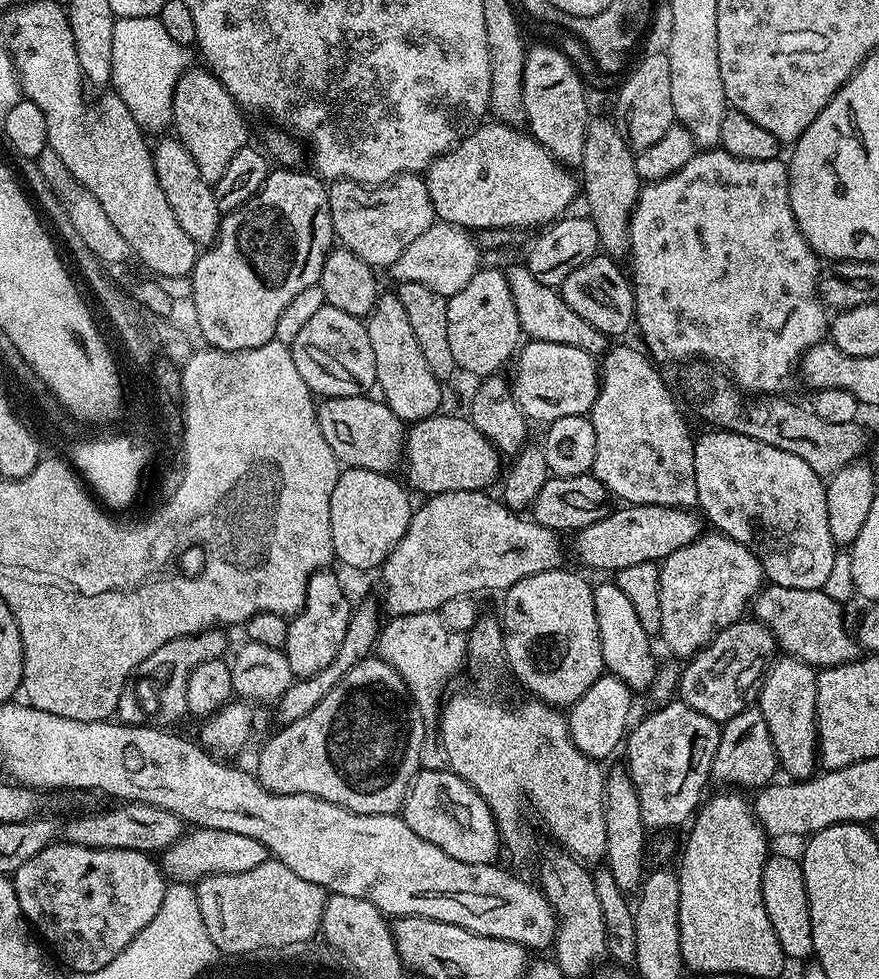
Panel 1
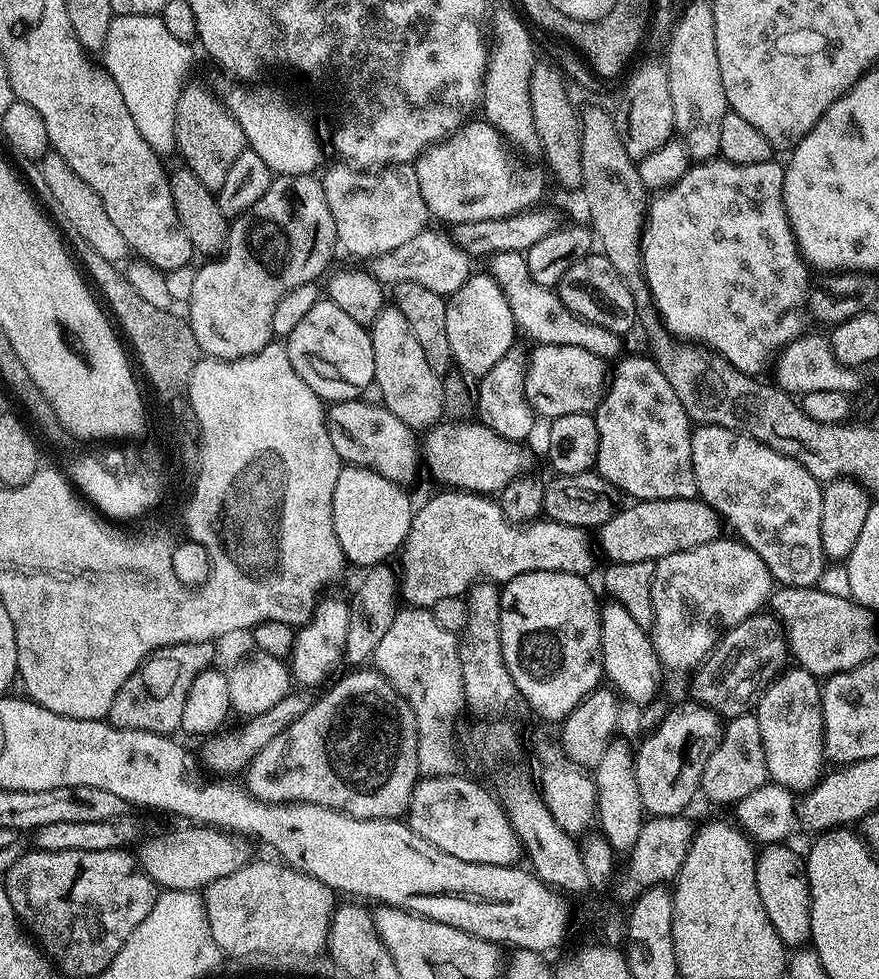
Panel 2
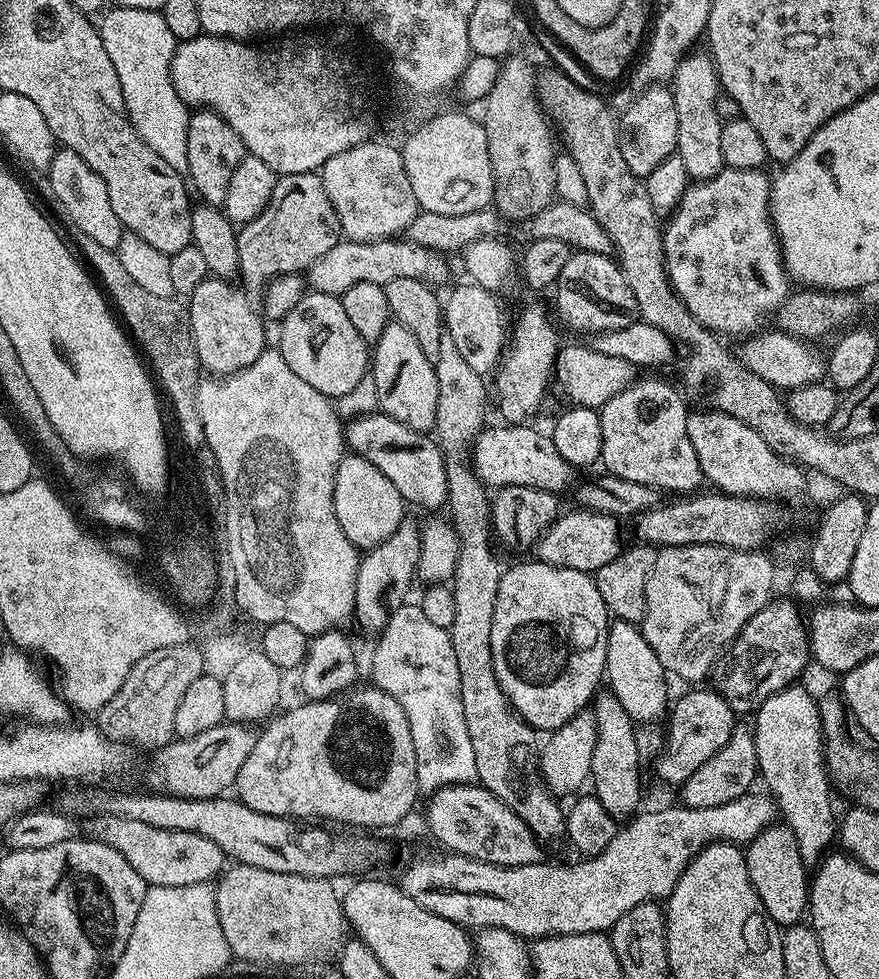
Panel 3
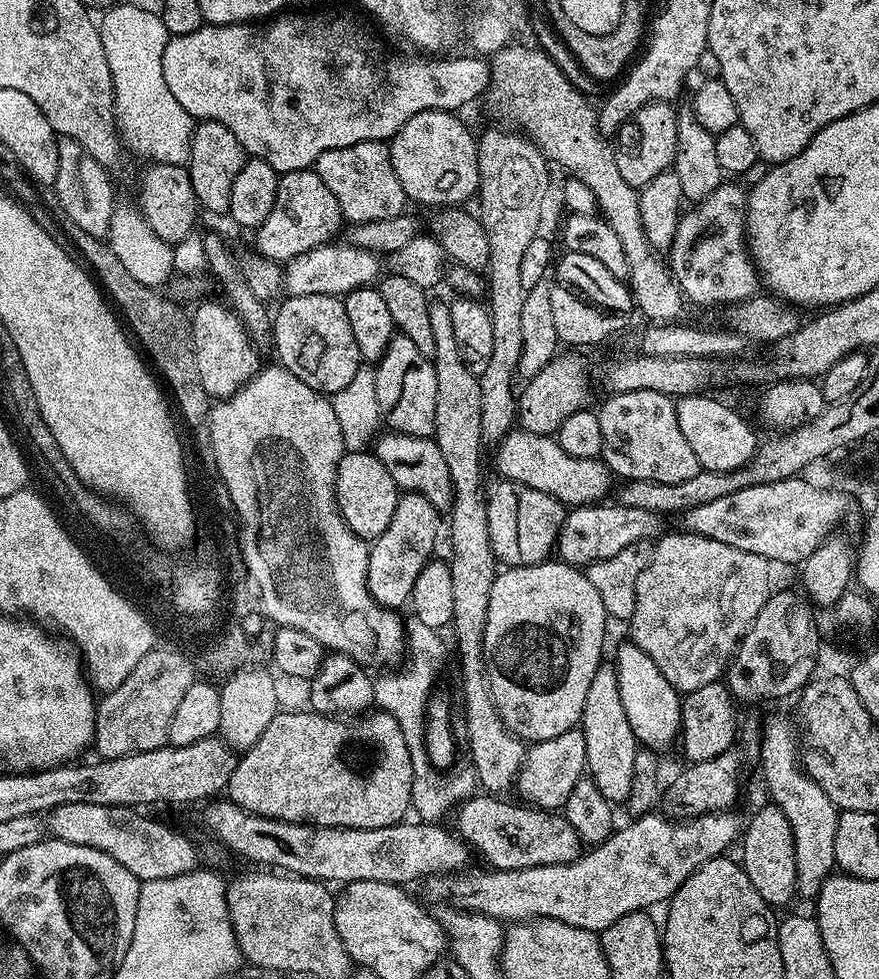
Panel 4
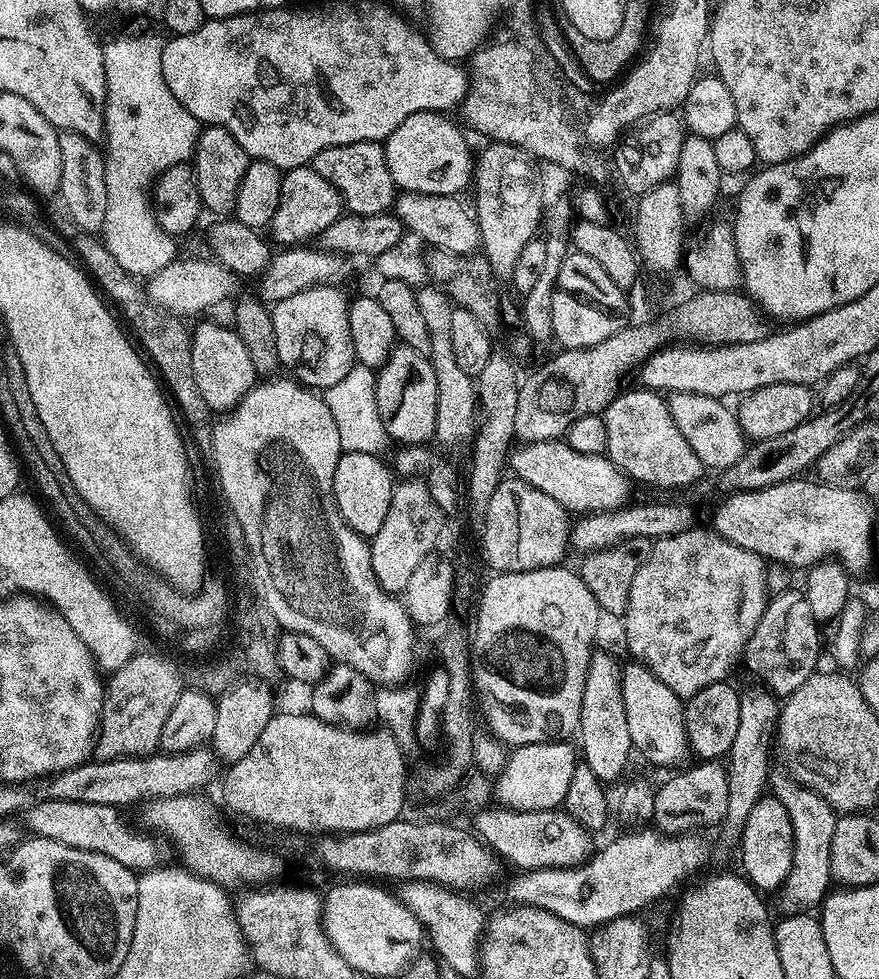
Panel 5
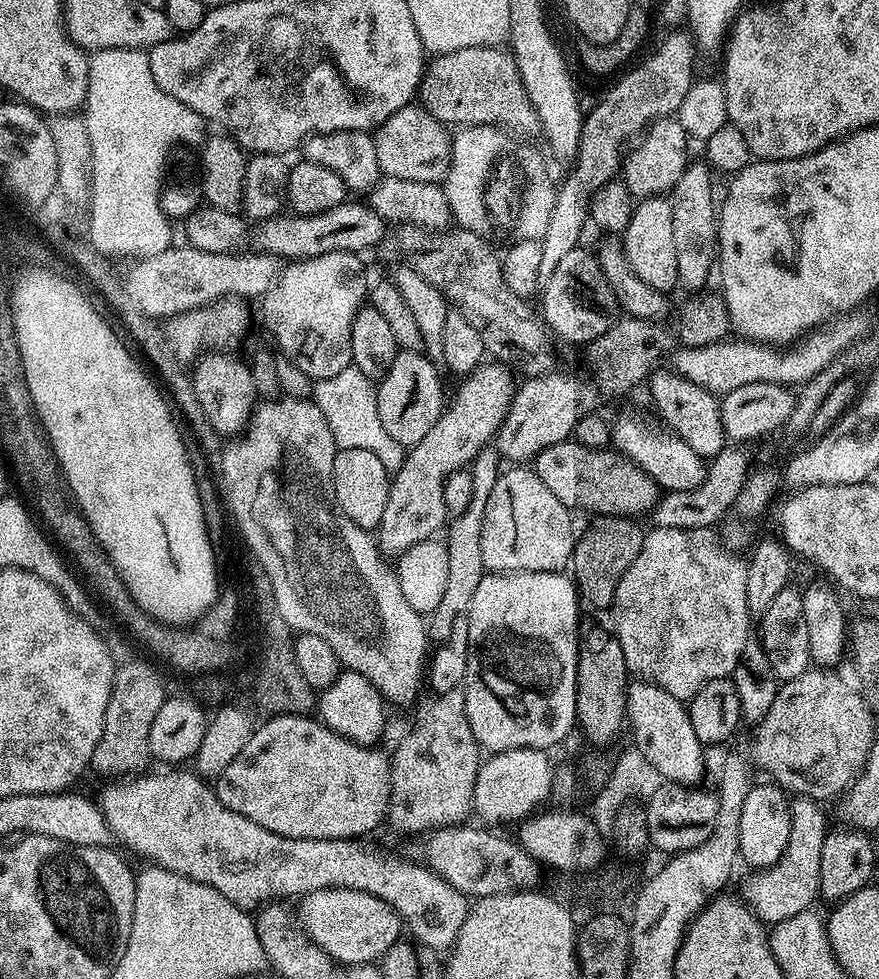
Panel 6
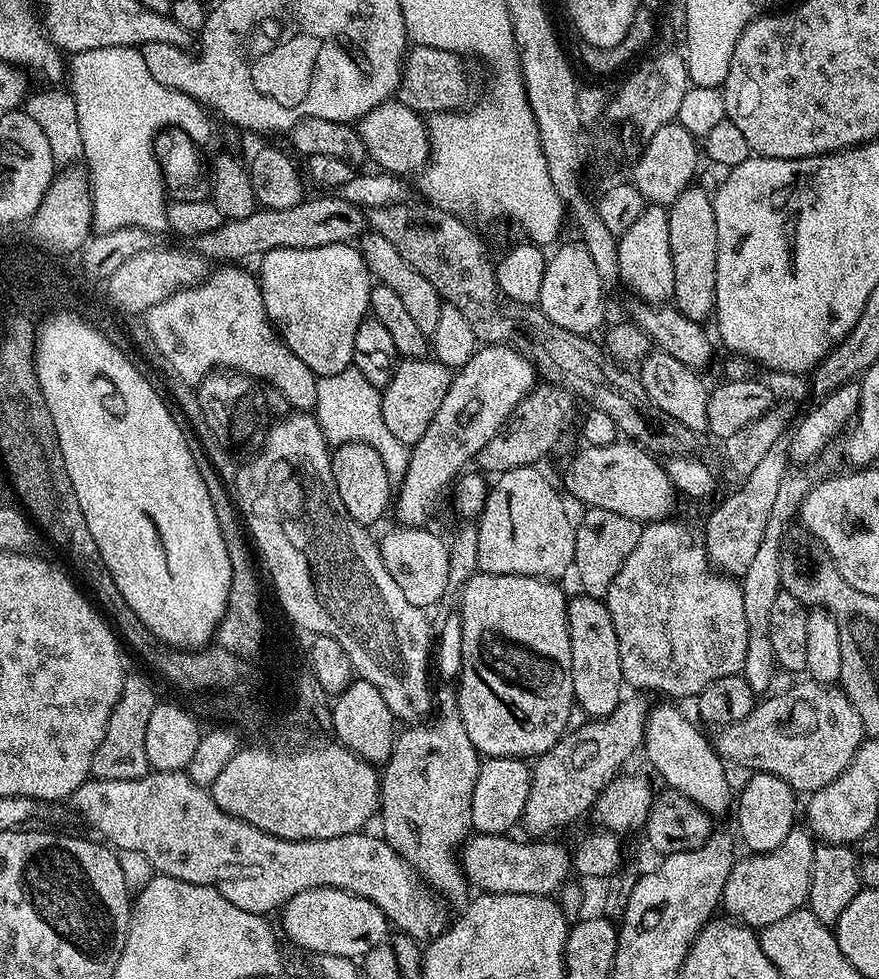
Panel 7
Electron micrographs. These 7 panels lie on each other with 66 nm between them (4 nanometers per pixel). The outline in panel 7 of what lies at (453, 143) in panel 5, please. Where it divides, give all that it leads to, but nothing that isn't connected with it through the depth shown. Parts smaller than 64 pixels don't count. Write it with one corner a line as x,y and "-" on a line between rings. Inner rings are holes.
398,98
386,101
385,104
374,106
370,114
363,116
358,122
360,143
365,153
377,164
377,169
401,178
420,171
428,162
430,145
428,142
428,126
421,113
410,110

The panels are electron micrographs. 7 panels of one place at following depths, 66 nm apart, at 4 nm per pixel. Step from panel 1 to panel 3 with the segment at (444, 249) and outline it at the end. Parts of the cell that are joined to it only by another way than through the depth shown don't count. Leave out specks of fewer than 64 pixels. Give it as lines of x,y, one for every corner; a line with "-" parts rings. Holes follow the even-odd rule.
389,238
387,240
371,240
362,242
361,240
341,239
340,243
335,244
318,262
314,262
306,273
306,284
313,292
330,294
331,296
343,296
350,286
358,286
358,282
374,282
383,286
386,282
394,282
394,278
418,278
425,284
439,286
448,276
448,264
443,255
434,252
426,246
418,246
407,238

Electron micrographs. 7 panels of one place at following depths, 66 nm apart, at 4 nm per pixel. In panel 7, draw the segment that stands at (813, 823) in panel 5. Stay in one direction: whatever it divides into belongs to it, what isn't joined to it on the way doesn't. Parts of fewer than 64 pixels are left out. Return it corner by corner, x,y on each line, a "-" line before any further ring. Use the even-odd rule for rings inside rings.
794,826
790,834
786,834
782,846
773,851
751,853
745,855
746,858
737,859
723,886
723,911
726,910
725,913
737,923
759,930
803,907
808,901
810,867
813,866
816,847
807,827

